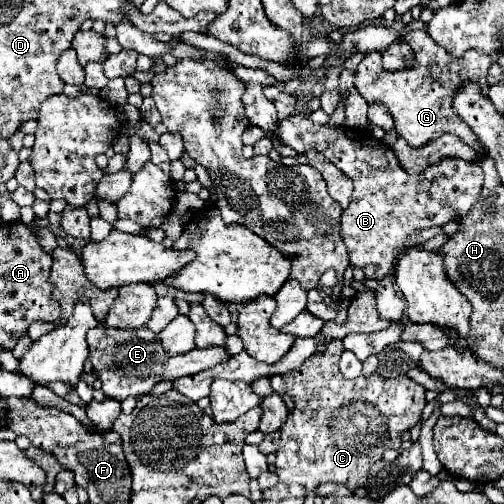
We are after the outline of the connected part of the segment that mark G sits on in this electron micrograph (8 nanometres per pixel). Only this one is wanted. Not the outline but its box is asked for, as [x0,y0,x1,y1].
[354,30,492,154]

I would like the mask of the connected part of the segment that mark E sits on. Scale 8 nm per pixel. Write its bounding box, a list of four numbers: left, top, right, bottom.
[88,324,170,402]

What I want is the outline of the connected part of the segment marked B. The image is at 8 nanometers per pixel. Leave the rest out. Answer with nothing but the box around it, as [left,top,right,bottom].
[278,114,484,278]

